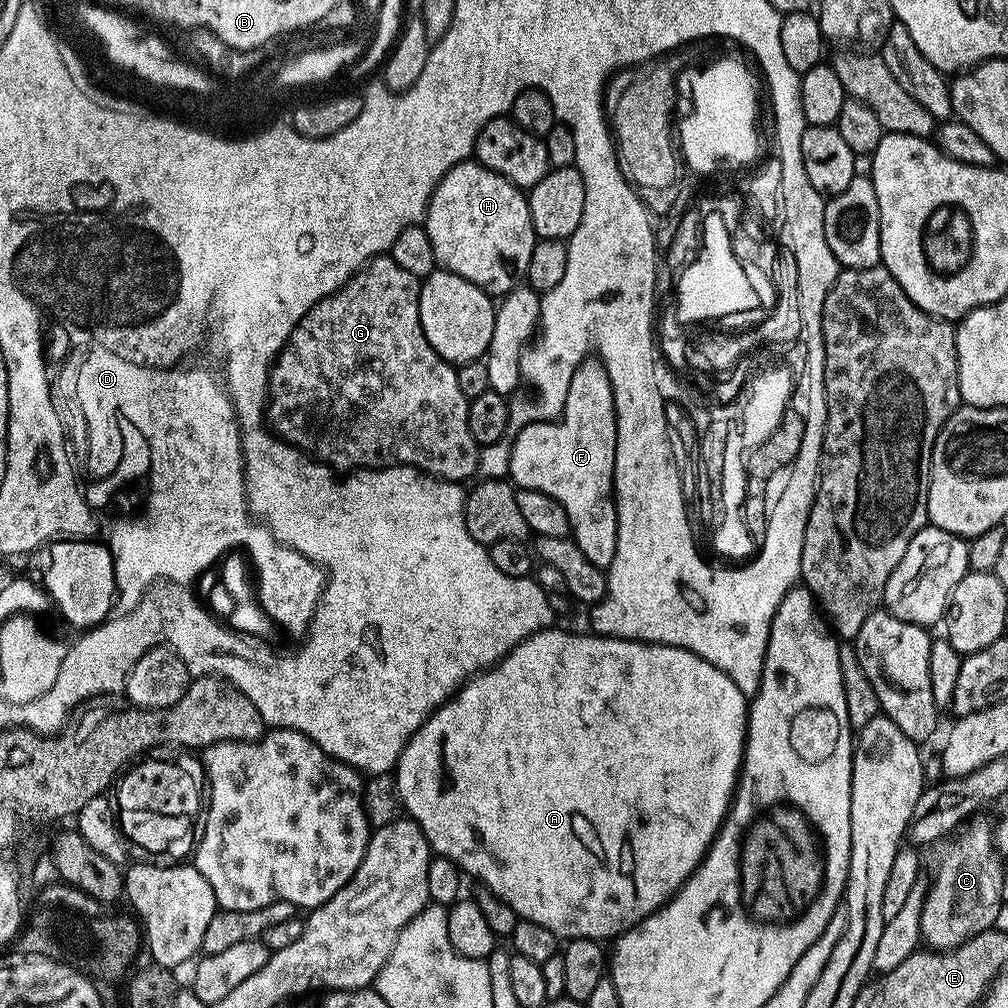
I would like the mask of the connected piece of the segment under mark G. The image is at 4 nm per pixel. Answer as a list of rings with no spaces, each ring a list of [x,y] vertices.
[[[381,254],[369,260],[360,271],[355,272],[345,284],[334,294],[318,301],[305,316],[284,343],[284,348],[272,362],[268,374],[268,394],[266,397],[266,423],[275,435],[288,444],[311,454],[317,461],[323,462],[336,470],[363,470],[365,468],[395,468],[407,466],[418,468],[430,476],[438,476],[442,480],[457,482],[471,481],[476,467],[480,464],[481,449],[474,442],[468,425],[469,397],[462,394],[462,386],[456,377],[457,369],[436,353],[434,346],[426,342],[426,334],[422,330],[420,317],[421,277],[410,274],[410,270],[402,270],[398,262],[390,254]]]

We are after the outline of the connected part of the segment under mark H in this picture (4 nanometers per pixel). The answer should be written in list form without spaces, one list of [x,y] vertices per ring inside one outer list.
[[[469,158],[462,164],[456,164],[444,175],[442,182],[438,182],[422,226],[430,238],[430,246],[434,246],[437,265],[445,272],[466,278],[489,294],[507,294],[527,277],[530,254],[538,239],[530,218],[528,197],[506,178],[477,164],[475,159]]]

